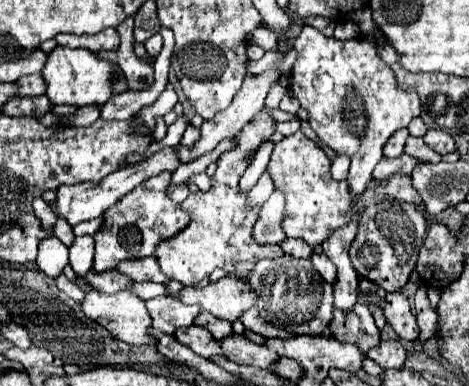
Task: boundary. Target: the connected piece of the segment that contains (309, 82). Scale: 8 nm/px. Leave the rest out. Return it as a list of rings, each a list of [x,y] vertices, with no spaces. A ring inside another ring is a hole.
[[[303,25],[301,33],[293,39],[289,39],[289,45],[297,51],[297,61],[291,71],[291,83],[289,91],[293,97],[299,99],[301,107],[309,113],[309,125],[317,133],[319,141],[325,147],[331,147],[339,155],[349,155],[351,159],[351,171],[347,175],[347,185],[351,193],[351,211],[359,211],[359,199],[367,191],[369,183],[373,181],[371,173],[375,165],[383,159],[383,145],[387,139],[409,125],[413,117],[421,113],[421,103],[417,93],[407,93],[397,89],[395,75],[389,65],[385,65],[375,51],[375,45],[365,39],[349,39],[339,41],[335,37],[325,37],[319,29]]]

